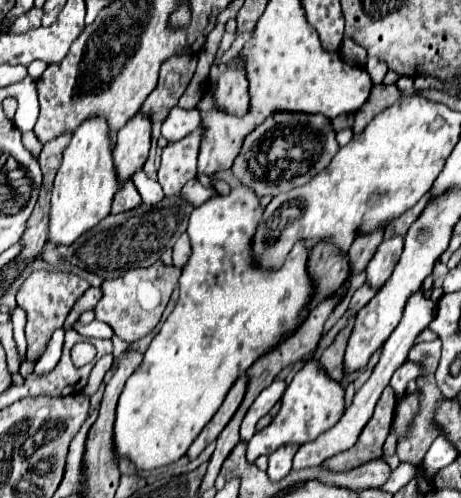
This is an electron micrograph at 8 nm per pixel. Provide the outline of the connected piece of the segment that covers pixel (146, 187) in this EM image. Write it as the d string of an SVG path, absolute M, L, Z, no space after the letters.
M138 170L130 176L132 184L136 186L138 194L142 196L144 204L158 204L162 198L164 198L164 192L162 192L162 186L156 182L156 180L150 180L144 170Z

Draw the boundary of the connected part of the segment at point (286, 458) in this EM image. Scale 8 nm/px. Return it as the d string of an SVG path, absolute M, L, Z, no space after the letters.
M286 444L282 448L278 448L272 456L270 456L270 464L268 464L268 478L272 482L278 482L282 480L288 472L290 472L290 464L292 464L292 458L298 450L298 444Z

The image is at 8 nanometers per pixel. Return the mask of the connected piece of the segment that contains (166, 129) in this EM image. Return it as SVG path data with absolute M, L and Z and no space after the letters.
M172 108L168 118L162 124L162 136L168 142L178 142L190 132L198 130L200 126L200 116L198 110L184 110L184 108Z

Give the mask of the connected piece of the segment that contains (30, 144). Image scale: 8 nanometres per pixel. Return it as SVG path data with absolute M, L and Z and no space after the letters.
M33 131L23 133L22 142L24 142L24 146L32 152L32 156L38 156L38 154L40 154L42 144L40 144L40 140L36 140L36 136L34 136Z

